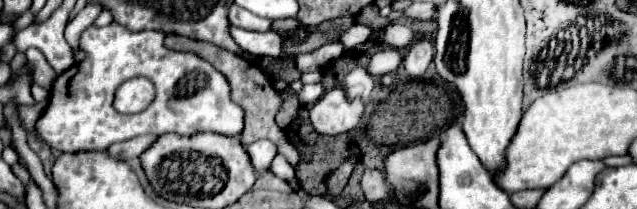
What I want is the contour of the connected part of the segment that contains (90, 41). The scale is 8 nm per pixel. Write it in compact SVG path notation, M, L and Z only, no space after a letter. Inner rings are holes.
M115 22L103 28L89 26L81 34L79 48L87 52L87 58L57 76L51 88L49 106L37 122L39 136L51 148L59 152L107 150L115 142L123 142L139 134L241 134L243 108L231 100L227 78L197 54L165 48L163 32L129 32ZM137 74L155 82L155 102L141 114L119 114L113 108L115 86L135 78ZM179 82L183 82L183 88L177 88Z

